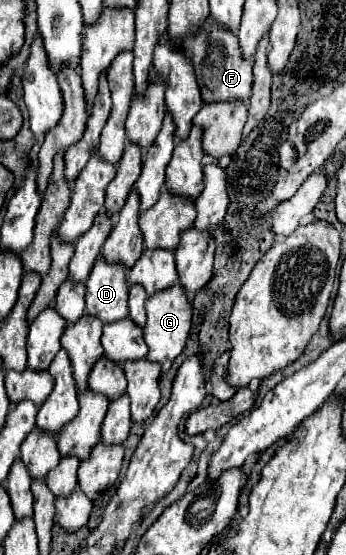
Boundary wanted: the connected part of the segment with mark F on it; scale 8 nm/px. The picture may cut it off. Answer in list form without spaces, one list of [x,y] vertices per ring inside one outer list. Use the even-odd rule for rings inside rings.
[[[210,18],[206,20],[202,32],[186,42],[186,58],[194,66],[194,74],[202,92],[204,104],[214,102],[250,102],[252,90],[252,60],[246,60],[240,52],[236,34],[216,26]]]

